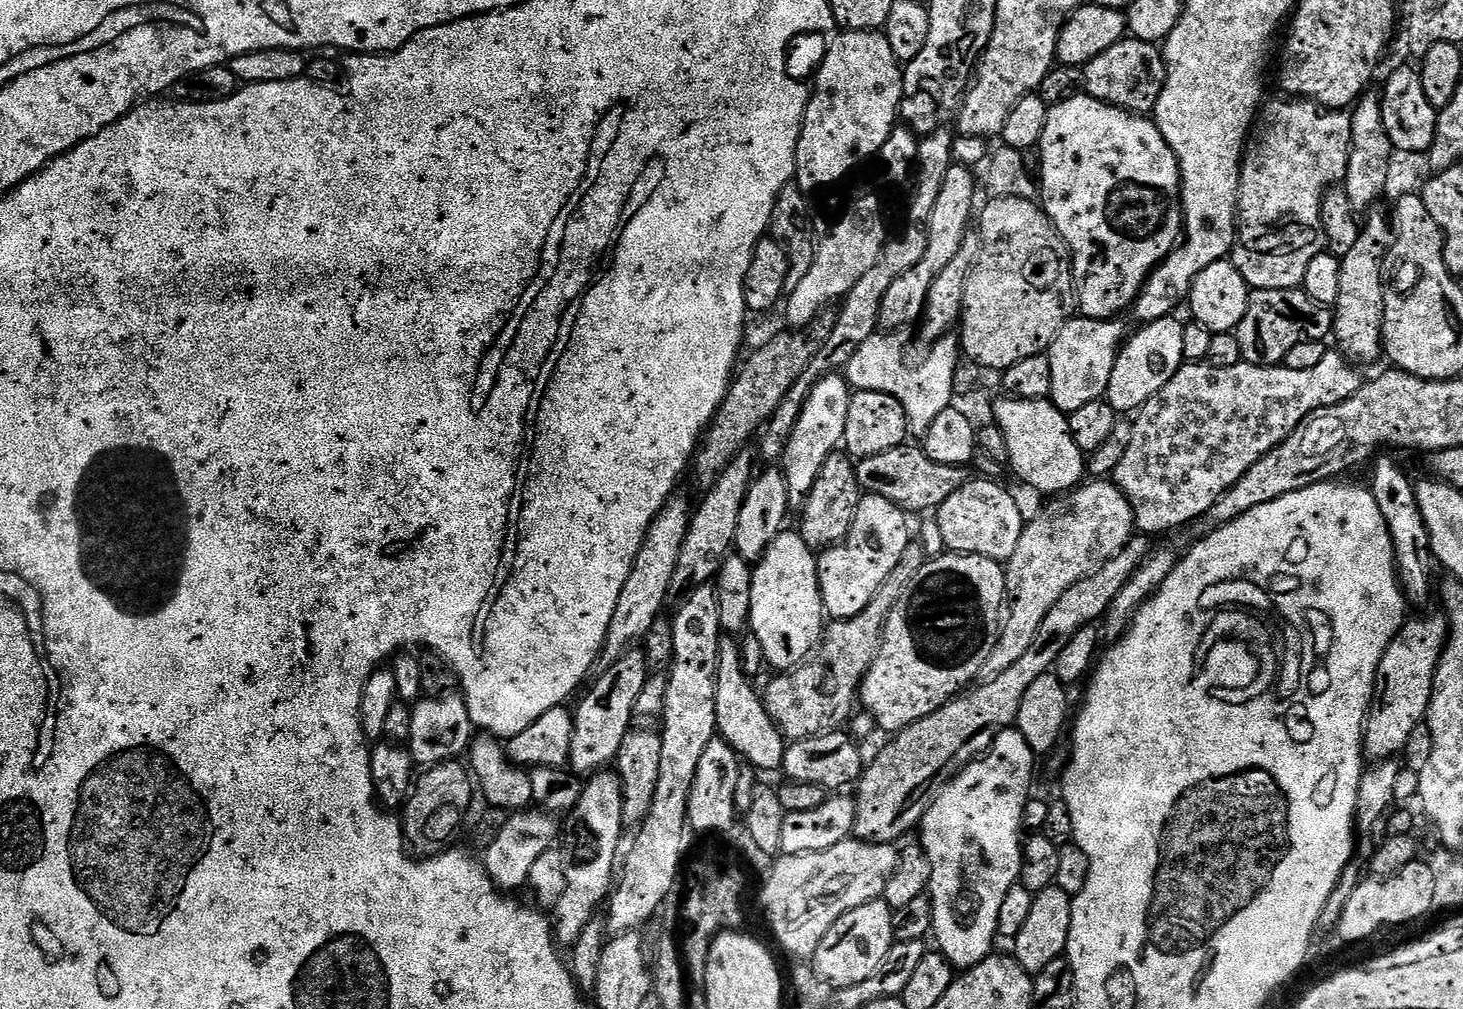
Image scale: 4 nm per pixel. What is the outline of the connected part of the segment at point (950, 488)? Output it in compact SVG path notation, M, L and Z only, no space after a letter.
M911 443L899 444L894 450L886 450L886 454L874 454L874 458L866 458L856 464L856 477L861 489L869 496L881 496L894 502L905 513L928 512L938 509L950 494L962 490L970 479L969 469L958 466L942 466L942 462L934 462L924 453L923 447L911 448Z

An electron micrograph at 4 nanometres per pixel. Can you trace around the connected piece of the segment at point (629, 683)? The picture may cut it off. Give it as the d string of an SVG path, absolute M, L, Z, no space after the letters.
M629 647L622 658L618 658L618 662L607 665L604 673L596 681L591 681L592 689L584 697L579 697L580 705L574 708L572 718L574 738L570 738L570 758L567 763L577 777L587 778L607 769L615 761L622 738L633 731L634 702L638 702L638 694L642 694L642 686L646 686L650 675L648 660L643 654L639 647Z

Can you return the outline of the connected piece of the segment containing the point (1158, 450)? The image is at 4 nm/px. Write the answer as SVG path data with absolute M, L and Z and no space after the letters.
M1330 350L1310 370L1290 370L1283 366L1267 368L1261 364L1240 363L1238 366L1219 368L1207 362L1185 362L1180 369L1144 403L1135 413L1130 447L1122 462L1118 462L1114 482L1124 491L1141 533L1155 538L1159 532L1191 525L1204 516L1230 486L1234 486L1250 466L1260 458L1266 458L1300 427L1312 412L1319 408L1346 402L1360 389L1362 377L1356 372L1347 356L1339 350Z

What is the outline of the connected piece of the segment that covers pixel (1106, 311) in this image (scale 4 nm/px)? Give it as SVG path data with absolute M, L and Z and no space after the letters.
M1087 94L1072 96L1061 104L1049 107L1046 118L1046 130L1042 130L1042 138L1038 145L1040 152L1040 176L1038 172L1038 200L1051 220L1060 239L1064 241L1072 262L1072 280L1076 284L1076 302L1081 317L1090 320L1114 320L1123 317L1124 308L1131 309L1135 305L1140 289L1148 281L1148 275L1158 267L1165 258L1175 250L1182 239L1184 231L1184 210L1180 202L1180 167L1176 161L1174 150L1162 138L1155 119L1144 114L1127 112L1121 108L1110 106L1098 98Z

